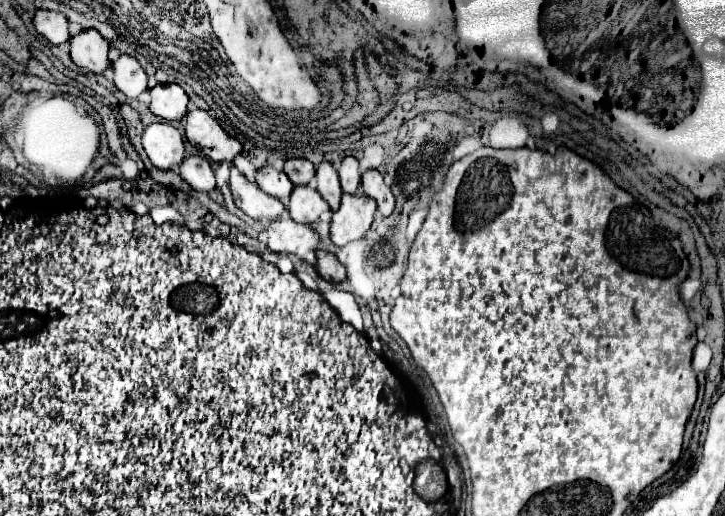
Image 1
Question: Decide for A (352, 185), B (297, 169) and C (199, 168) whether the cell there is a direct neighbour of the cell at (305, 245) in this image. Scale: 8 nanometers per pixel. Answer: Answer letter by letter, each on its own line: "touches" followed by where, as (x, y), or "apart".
A: apart
B: apart
C: apart

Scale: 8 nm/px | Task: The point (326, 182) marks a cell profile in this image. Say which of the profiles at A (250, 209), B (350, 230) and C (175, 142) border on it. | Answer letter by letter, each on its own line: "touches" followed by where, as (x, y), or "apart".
A: apart
B: touches (339, 203)
C: apart

